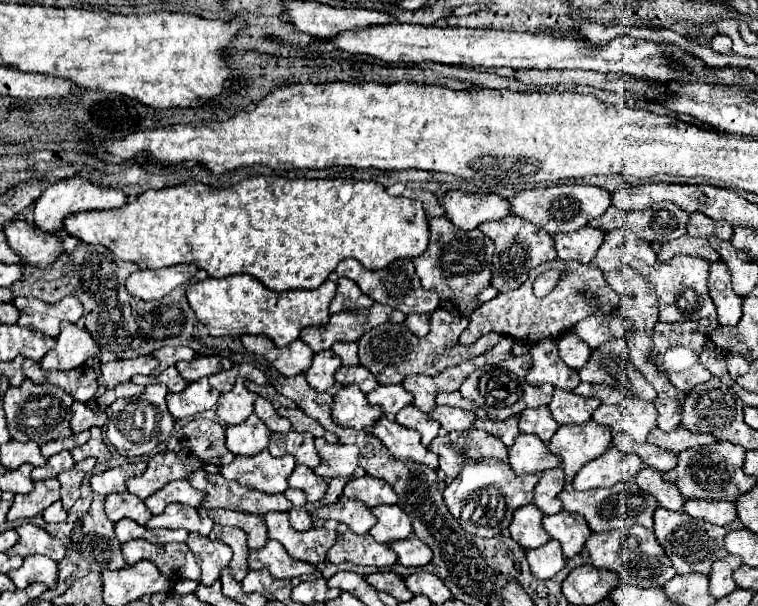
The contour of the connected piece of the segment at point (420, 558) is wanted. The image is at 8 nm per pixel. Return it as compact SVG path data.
M414 534L410 538L390 542L390 548L398 554L398 560L404 566L424 566L432 560L432 550Z

